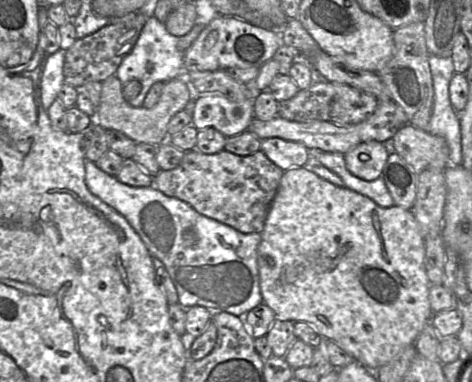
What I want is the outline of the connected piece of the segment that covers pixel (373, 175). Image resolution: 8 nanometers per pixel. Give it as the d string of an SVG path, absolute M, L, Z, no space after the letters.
M367 141L345 153L344 159L351 174L365 181L374 181L381 176L388 155L383 143Z

